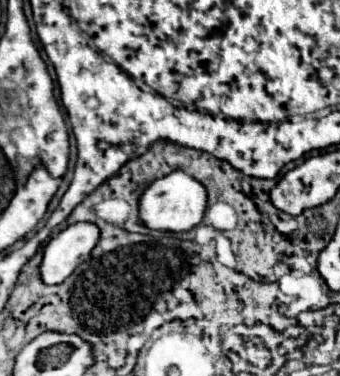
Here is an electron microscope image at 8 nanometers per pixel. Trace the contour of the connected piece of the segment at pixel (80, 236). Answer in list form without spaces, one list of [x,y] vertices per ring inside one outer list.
[[[76,222],[58,232],[44,248],[44,260],[40,266],[42,280],[46,284],[64,282],[94,250],[100,230],[92,222]]]

